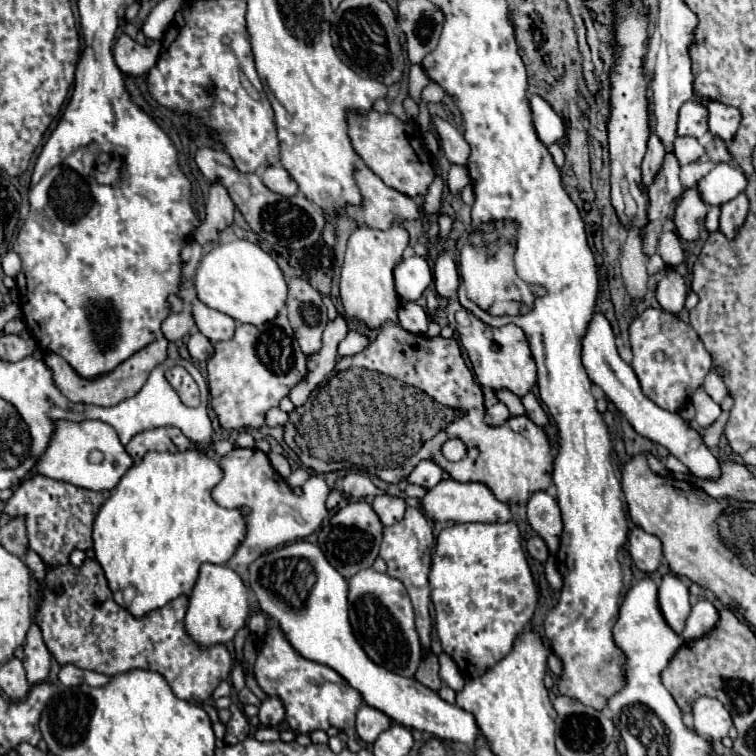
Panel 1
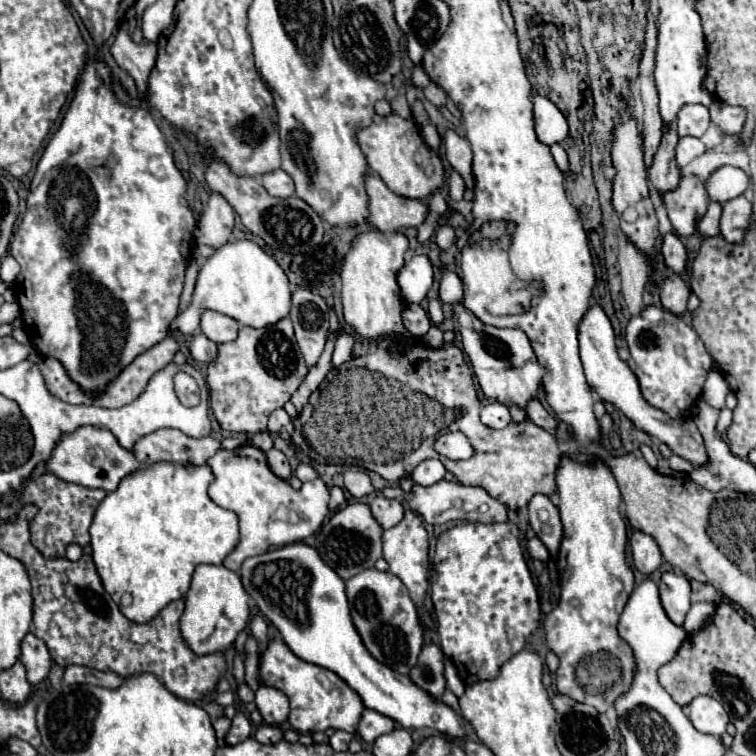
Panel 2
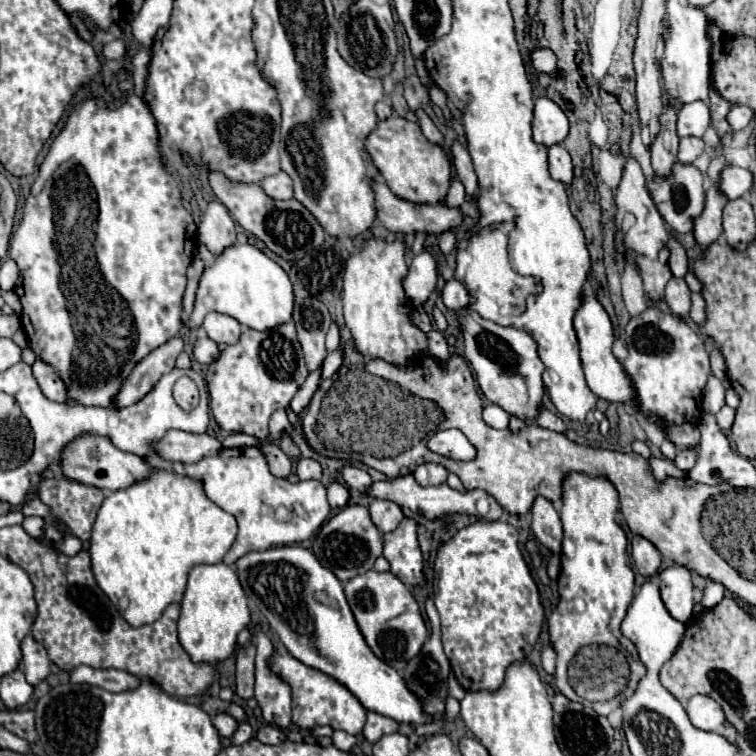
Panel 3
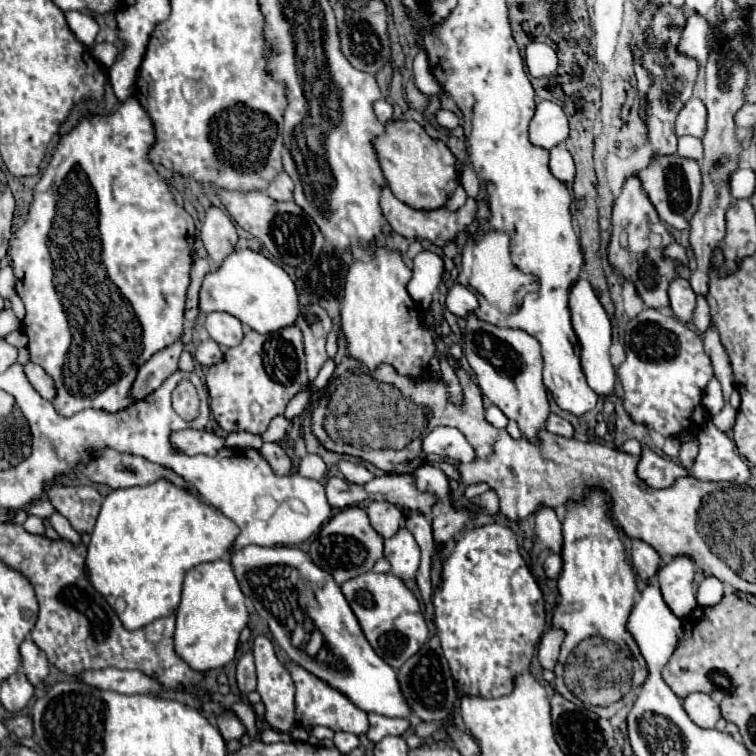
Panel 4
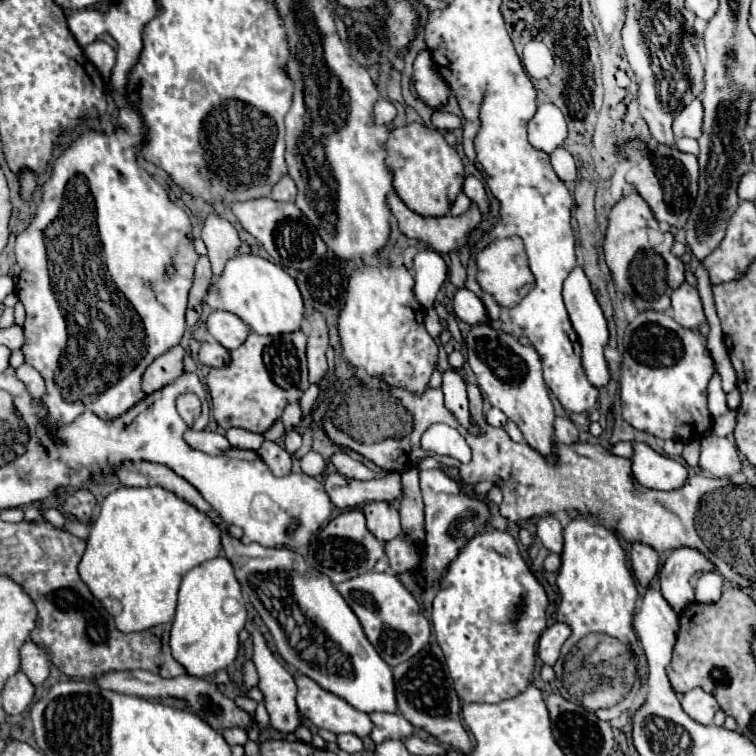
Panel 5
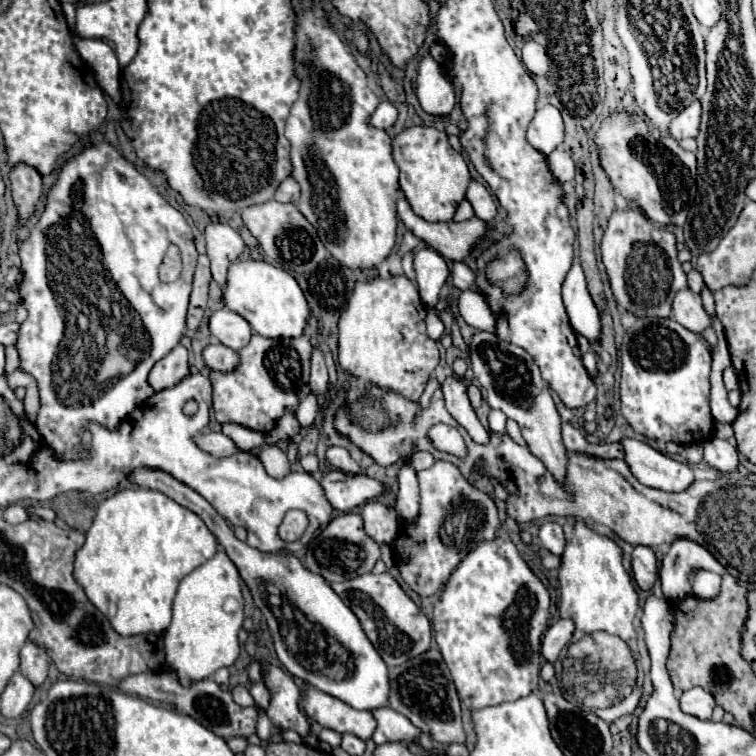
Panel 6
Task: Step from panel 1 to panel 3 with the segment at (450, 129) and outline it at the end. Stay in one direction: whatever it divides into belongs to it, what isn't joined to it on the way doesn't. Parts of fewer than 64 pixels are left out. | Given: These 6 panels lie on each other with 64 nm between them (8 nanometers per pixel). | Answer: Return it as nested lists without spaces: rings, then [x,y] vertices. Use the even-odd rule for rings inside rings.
[[[460,142],[452,144],[452,164],[454,164],[454,170],[460,178],[460,182],[466,188],[466,194],[474,196],[478,192],[478,180],[476,180],[474,168],[472,168],[472,158],[468,154],[468,148]]]

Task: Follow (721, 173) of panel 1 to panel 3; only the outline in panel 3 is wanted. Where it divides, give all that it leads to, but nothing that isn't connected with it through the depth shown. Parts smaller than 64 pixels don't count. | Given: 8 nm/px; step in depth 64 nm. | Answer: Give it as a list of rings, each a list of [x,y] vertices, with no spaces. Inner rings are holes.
[[[726,166],[720,174],[720,182],[718,182],[718,190],[728,198],[740,198],[746,192],[750,192],[752,188],[752,174],[750,170],[744,168],[736,168],[736,166]]]

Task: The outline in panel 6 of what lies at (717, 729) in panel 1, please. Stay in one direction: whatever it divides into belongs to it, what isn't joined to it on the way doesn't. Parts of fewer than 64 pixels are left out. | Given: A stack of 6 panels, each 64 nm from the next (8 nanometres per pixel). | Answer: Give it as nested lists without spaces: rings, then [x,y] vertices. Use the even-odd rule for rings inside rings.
[[[690,688],[680,696],[680,708],[686,714],[696,716],[700,720],[710,720],[714,706],[716,706],[714,696],[702,688]]]

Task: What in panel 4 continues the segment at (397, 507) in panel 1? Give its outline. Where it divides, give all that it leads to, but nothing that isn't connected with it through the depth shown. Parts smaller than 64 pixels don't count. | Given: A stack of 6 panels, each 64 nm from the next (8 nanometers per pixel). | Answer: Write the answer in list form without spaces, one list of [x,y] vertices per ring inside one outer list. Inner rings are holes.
[[[370,502],[368,508],[368,518],[370,524],[374,526],[374,530],[382,536],[382,538],[390,538],[398,532],[400,524],[402,524],[402,510],[398,510],[394,504],[390,502]]]

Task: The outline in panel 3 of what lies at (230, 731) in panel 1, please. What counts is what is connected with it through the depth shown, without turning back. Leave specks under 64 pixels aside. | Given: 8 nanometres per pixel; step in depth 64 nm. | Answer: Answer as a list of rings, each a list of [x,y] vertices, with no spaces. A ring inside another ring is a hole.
[[[244,720],[244,722],[238,722],[238,728],[236,728],[236,732],[232,734],[232,744],[244,744],[244,742],[248,742],[252,738],[252,728],[250,728],[250,724]]]

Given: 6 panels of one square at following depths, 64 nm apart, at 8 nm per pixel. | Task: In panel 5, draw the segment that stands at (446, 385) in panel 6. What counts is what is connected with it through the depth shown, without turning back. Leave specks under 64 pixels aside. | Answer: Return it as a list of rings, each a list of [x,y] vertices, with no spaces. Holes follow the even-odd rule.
[[[448,368],[442,372],[442,392],[446,398],[446,408],[454,412],[454,416],[474,434],[478,434],[478,428],[470,422],[470,412],[468,412],[468,398],[466,398],[466,382],[462,376]]]

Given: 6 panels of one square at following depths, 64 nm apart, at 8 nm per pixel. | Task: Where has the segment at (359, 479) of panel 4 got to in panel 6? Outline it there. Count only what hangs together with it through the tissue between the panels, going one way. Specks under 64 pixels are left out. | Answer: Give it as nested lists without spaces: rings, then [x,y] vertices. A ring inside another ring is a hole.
[[[332,446],[332,448],[326,452],[326,458],[328,458],[328,462],[330,462],[334,468],[338,468],[338,470],[342,470],[342,472],[346,472],[346,474],[362,474],[362,468],[350,458],[350,454],[348,454],[344,448]]]

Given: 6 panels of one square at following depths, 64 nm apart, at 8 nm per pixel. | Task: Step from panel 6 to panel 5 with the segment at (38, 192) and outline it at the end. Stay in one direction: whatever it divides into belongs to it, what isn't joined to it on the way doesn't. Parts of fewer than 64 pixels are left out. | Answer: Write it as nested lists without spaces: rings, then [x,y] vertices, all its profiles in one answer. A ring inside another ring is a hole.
[[[26,170],[26,172],[20,172],[20,180],[22,180],[22,196],[28,198],[36,188],[36,176]]]

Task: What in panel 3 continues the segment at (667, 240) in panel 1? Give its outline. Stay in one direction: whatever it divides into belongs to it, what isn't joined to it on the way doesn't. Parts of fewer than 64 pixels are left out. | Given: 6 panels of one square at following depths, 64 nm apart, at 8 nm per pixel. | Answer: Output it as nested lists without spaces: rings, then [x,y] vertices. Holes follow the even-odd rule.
[[[674,238],[668,240],[666,244],[668,252],[670,252],[670,258],[668,258],[668,266],[672,270],[672,274],[676,278],[684,278],[684,274],[688,272],[688,262],[686,262],[686,250],[682,248],[682,244]]]

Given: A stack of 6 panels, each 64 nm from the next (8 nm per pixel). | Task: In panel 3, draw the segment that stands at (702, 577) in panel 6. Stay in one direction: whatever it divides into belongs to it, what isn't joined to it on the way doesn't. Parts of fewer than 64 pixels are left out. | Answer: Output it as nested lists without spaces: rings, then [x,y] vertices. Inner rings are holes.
[[[708,582],[706,590],[704,590],[702,604],[704,604],[706,608],[710,608],[710,606],[716,606],[722,598],[724,598],[724,586],[718,584],[718,582]]]

